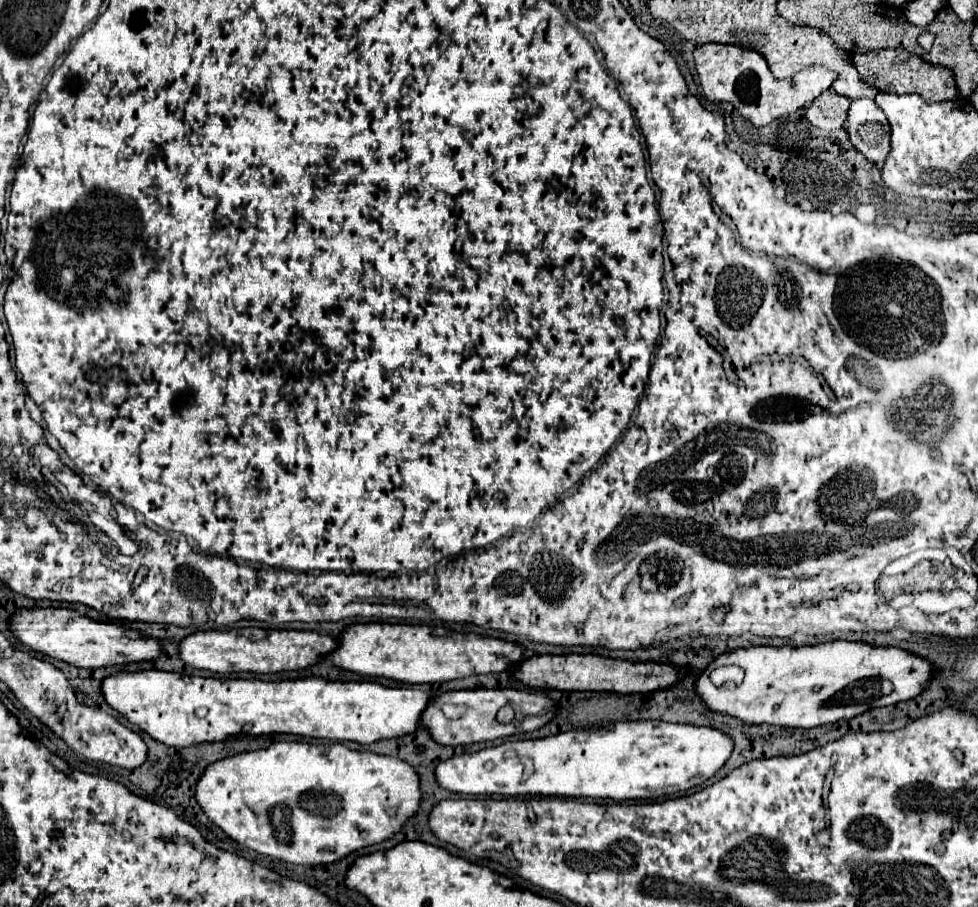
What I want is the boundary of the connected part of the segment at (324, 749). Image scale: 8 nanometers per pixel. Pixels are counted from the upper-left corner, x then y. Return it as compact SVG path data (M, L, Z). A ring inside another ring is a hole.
M277 741L277 743L269 745L267 749L247 751L247 753L239 753L239 755L225 757L225 759L219 759L219 761L211 763L197 781L195 799L197 799L199 807L205 811L205 815L209 817L209 821L213 825L217 825L219 829L223 829L239 845L243 845L247 849L253 849L261 855L269 855L273 859L293 863L293 865L323 865L323 863L339 861L345 855L349 855L349 853L353 853L361 847L381 843L387 837L391 837L393 833L397 833L401 829L401 825L409 817L413 817L413 813L417 813L417 809L419 809L419 783L417 783L417 773L413 771L413 767L409 767L409 763L405 763L397 757L377 755L377 753L371 753L371 751L353 751L353 749L349 749L341 743L315 745L315 743L303 743L303 741Z

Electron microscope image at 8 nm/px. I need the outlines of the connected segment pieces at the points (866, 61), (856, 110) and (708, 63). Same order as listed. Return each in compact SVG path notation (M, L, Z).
M881 49L881 51L857 53L853 57L853 67L857 69L863 83L869 83L871 87L883 93L917 93L917 95L923 95L927 103L949 101L957 97L955 79L949 69L931 65L905 49Z
M871 99L851 101L847 133L853 147L873 163L883 163L889 153L889 121Z
M705 43L695 49L695 67L701 79L703 93L709 101L731 103L745 119L755 127L765 127L773 119L791 115L803 107L809 107L823 91L827 91L835 79L833 71L825 67L807 67L791 79L777 81L767 69L767 61L753 49L739 45Z

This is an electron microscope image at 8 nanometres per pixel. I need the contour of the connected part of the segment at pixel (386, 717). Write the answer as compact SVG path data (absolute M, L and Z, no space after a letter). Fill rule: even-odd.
M119 671L101 681L101 693L109 707L123 715L129 723L143 729L155 741L169 747L189 747L203 741L223 741L231 735L269 735L293 733L301 737L319 737L331 741L357 741L363 745L393 739L417 729L421 711L429 695L415 689L389 689L375 681L327 681L321 677L299 677L283 681L261 679L213 679L189 677L173 671Z

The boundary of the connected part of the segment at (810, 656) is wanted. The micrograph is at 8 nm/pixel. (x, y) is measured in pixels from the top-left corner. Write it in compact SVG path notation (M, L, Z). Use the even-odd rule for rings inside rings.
M831 641L823 645L813 647L747 647L747 649L735 649L729 653L719 655L707 669L697 677L695 681L695 693L701 697L701 701L717 713L725 713L731 717L737 717L741 721L749 723L767 723L767 725L779 725L779 727L815 727L815 725L781 725L781 723L835 723L839 719L851 719L855 715L861 715L873 707L893 705L905 699L913 699L921 693L925 687L925 679L929 679L931 667L925 663L925 659L915 657L909 651L897 649L897 647L871 647L865 643L849 643L849 641ZM721 665L737 665L745 671L745 679L741 687L727 685L723 689L717 689L711 683L709 673ZM887 679L893 683L893 691L889 695L881 695L881 681Z

